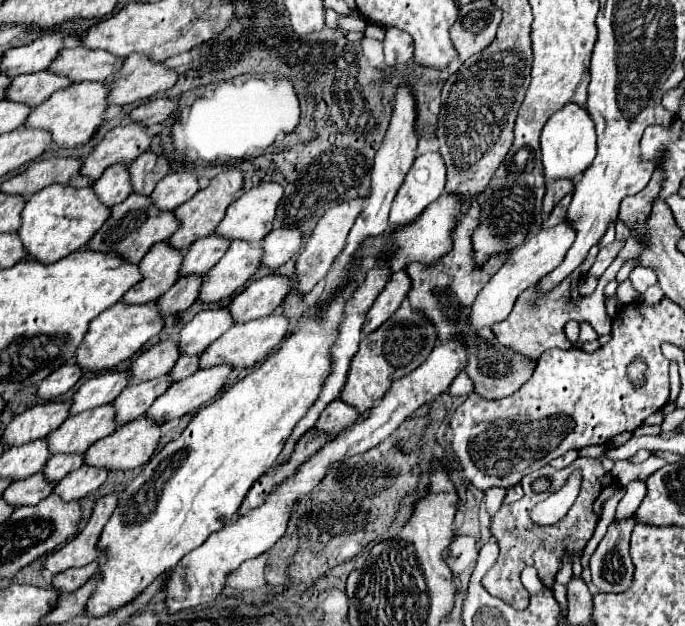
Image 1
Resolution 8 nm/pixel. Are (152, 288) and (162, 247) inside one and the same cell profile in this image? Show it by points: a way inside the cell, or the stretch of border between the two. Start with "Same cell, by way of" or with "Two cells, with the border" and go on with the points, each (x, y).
Same cell, by way of (172, 268)

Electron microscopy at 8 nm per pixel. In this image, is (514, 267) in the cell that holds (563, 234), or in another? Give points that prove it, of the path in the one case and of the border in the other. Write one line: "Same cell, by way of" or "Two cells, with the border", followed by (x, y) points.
Same cell, by way of (532, 261)

